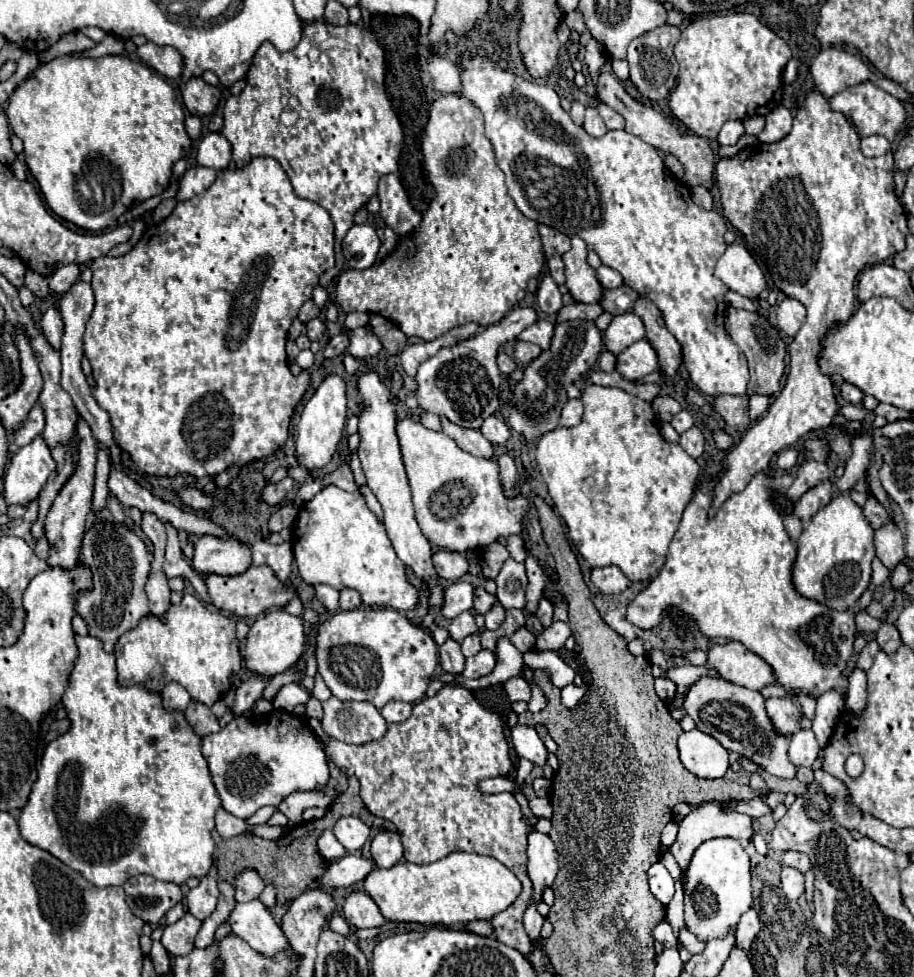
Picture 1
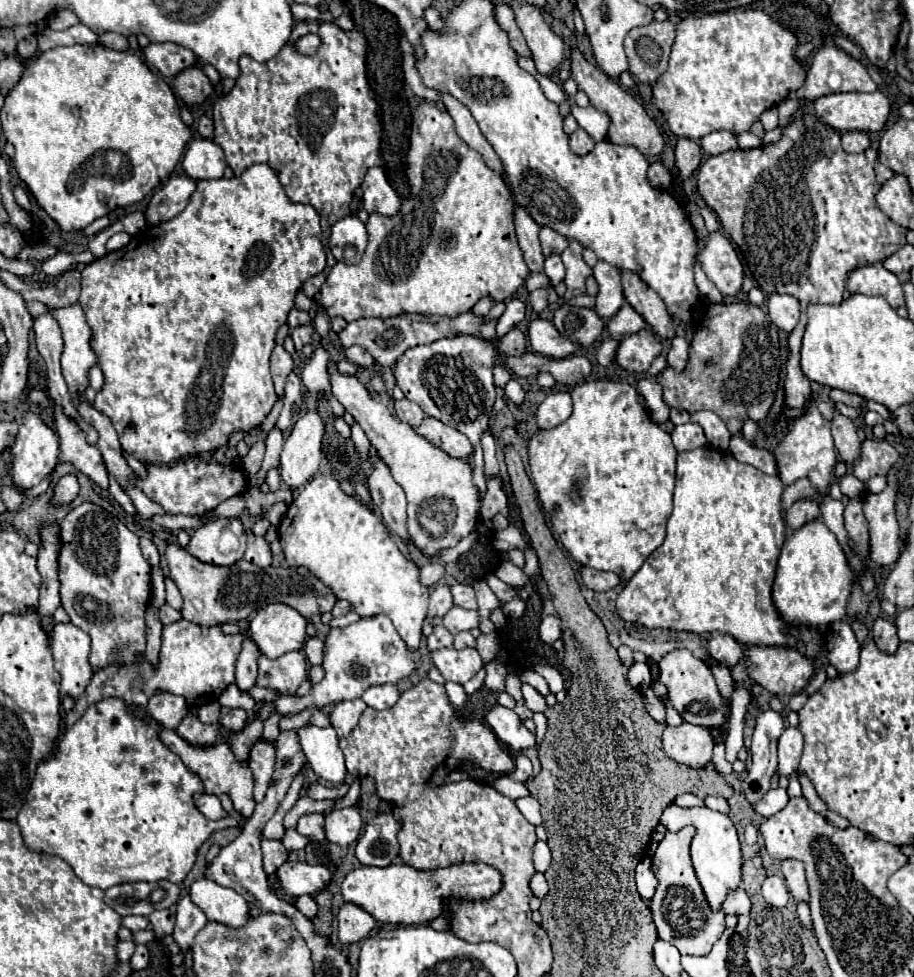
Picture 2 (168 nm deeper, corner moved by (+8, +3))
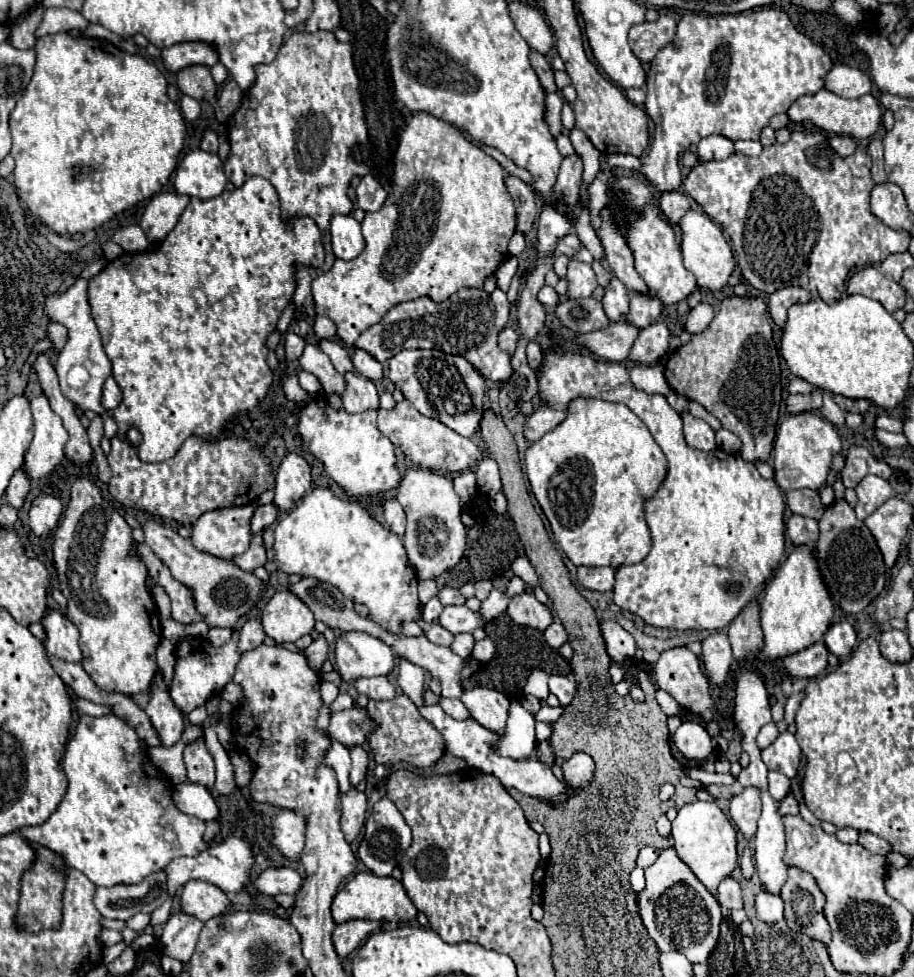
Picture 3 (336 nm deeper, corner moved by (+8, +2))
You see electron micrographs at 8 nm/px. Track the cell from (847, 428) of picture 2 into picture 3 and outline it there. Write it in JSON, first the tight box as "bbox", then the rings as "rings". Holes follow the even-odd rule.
{"bbox":[821,391,845,427],"rings":[[[827,391],[823,393],[821,415],[823,415],[823,417],[829,421],[829,423],[833,423],[833,425],[837,425],[837,427],[845,425],[845,411],[837,407],[837,403],[833,401],[833,395],[831,395],[831,393],[827,393]]]}

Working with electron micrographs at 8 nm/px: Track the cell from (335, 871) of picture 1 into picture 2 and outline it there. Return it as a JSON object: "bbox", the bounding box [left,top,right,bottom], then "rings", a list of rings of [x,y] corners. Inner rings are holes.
{"bbox":[277,862,335,896],"rings":[[[285,862],[277,870],[283,890],[293,896],[315,894],[323,890],[331,882],[333,874],[335,874],[333,868],[327,864],[307,864],[307,862]]]}

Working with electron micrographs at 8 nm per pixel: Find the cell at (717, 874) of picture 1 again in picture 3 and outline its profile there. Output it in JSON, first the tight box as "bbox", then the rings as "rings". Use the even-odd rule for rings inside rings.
{"bbox":[671,801,737,895],"rings":[[[693,801],[679,809],[671,835],[675,839],[675,851],[679,859],[695,873],[695,877],[715,895],[717,885],[731,875],[737,865],[737,849],[735,849],[735,829],[725,813],[717,807],[717,803]]]}

